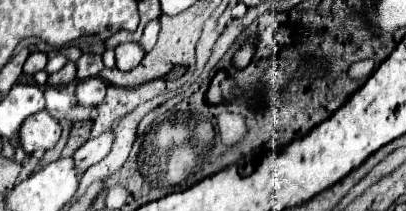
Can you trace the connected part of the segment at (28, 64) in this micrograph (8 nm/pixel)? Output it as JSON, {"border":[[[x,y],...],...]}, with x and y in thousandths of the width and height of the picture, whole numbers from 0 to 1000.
{"border":[[[86,242],[86,251],[76,251],[76,261],[71,261],[71,280],[62,289],[57,336],[81,355],[81,346],[91,346],[91,336],[111,327],[111,308],[116,308],[116,261],[111,261],[111,251],[101,251],[101,242]]]}

